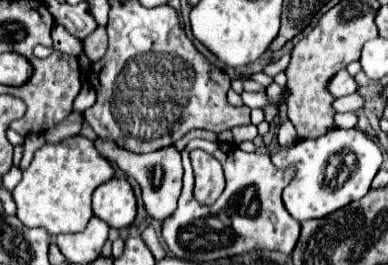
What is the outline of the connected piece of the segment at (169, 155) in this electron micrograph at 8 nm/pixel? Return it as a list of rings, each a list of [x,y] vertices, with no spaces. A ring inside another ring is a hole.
[[[96,139],[96,149],[110,161],[114,161],[128,177],[134,177],[138,181],[138,185],[142,187],[142,199],[144,199],[144,207],[150,219],[162,221],[166,217],[170,217],[176,211],[176,201],[180,197],[180,189],[182,189],[182,161],[180,161],[180,151],[170,145],[164,147],[160,151],[152,151],[152,153],[132,153],[126,149],[116,147],[116,143],[110,141],[102,141]]]

